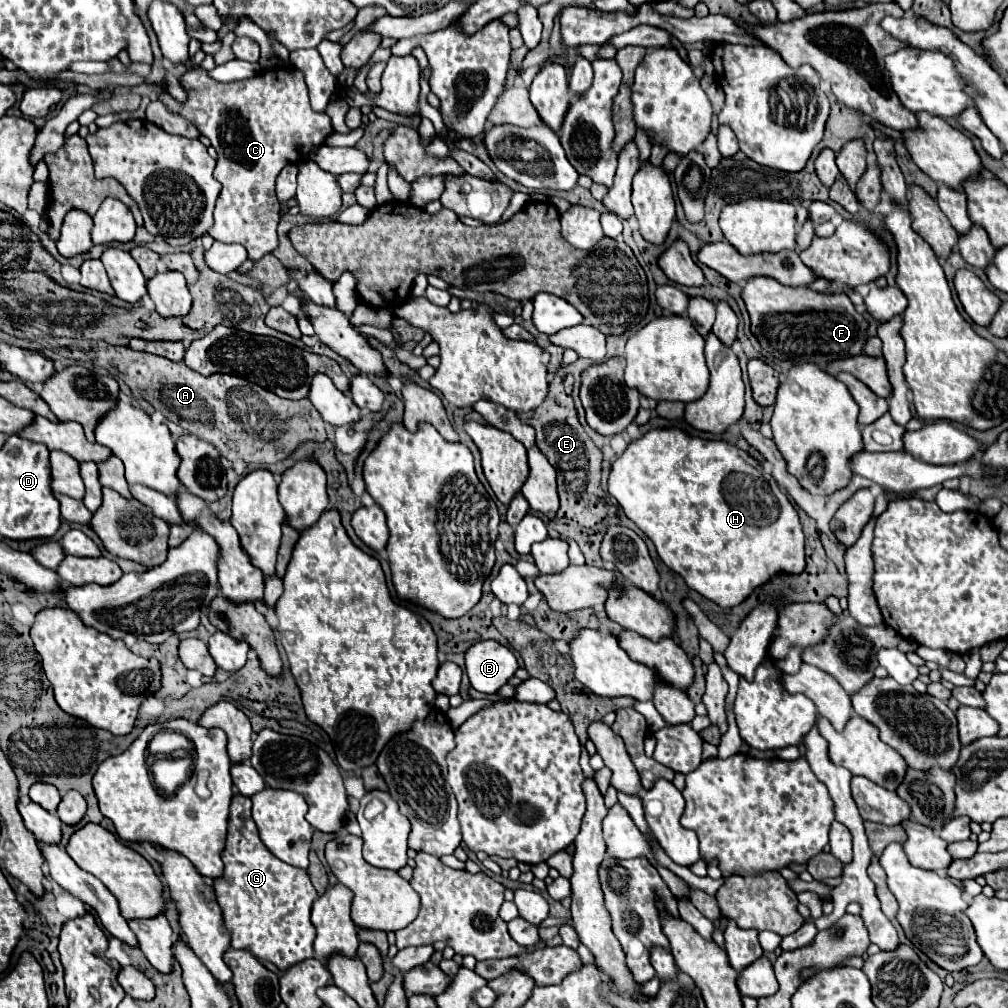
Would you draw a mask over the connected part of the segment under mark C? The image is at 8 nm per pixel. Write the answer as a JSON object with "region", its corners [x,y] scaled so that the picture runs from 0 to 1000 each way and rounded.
{"region":[[[281,64],[259,70],[249,78],[239,78],[229,82],[217,82],[209,78],[203,68],[195,66],[184,72],[178,80],[188,94],[186,102],[176,102],[168,92],[160,92],[160,100],[168,106],[168,110],[182,114],[191,124],[195,124],[199,134],[203,134],[215,150],[215,166],[211,170],[211,176],[221,186],[211,209],[211,225],[207,227],[207,233],[213,239],[241,243],[245,247],[245,255],[249,259],[257,259],[265,251],[271,251],[277,243],[275,221],[277,221],[279,201],[273,193],[275,174],[287,162],[297,164],[297,160],[301,160],[301,152],[303,156],[307,156],[314,146],[320,144],[322,136],[330,132],[328,118],[324,116],[324,112],[313,112],[309,108],[301,72],[295,68],[285,70]]]}

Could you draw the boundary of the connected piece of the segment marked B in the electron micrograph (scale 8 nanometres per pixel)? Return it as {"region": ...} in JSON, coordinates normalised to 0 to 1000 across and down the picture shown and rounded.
{"region":[[[475,636],[461,648],[461,658],[467,682],[483,689],[493,688],[515,664],[515,658],[505,642],[499,642],[493,636]]]}

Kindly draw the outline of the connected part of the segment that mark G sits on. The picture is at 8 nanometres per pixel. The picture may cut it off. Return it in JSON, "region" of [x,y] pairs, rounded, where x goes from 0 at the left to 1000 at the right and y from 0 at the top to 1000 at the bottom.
{"region":[[[233,789],[229,797],[225,840],[221,844],[223,870],[213,874],[213,888],[223,920],[229,926],[231,941],[243,941],[257,951],[271,955],[277,963],[311,949],[313,920],[307,906],[314,892],[303,862],[293,862],[273,852],[257,832],[249,811],[249,793]]]}

